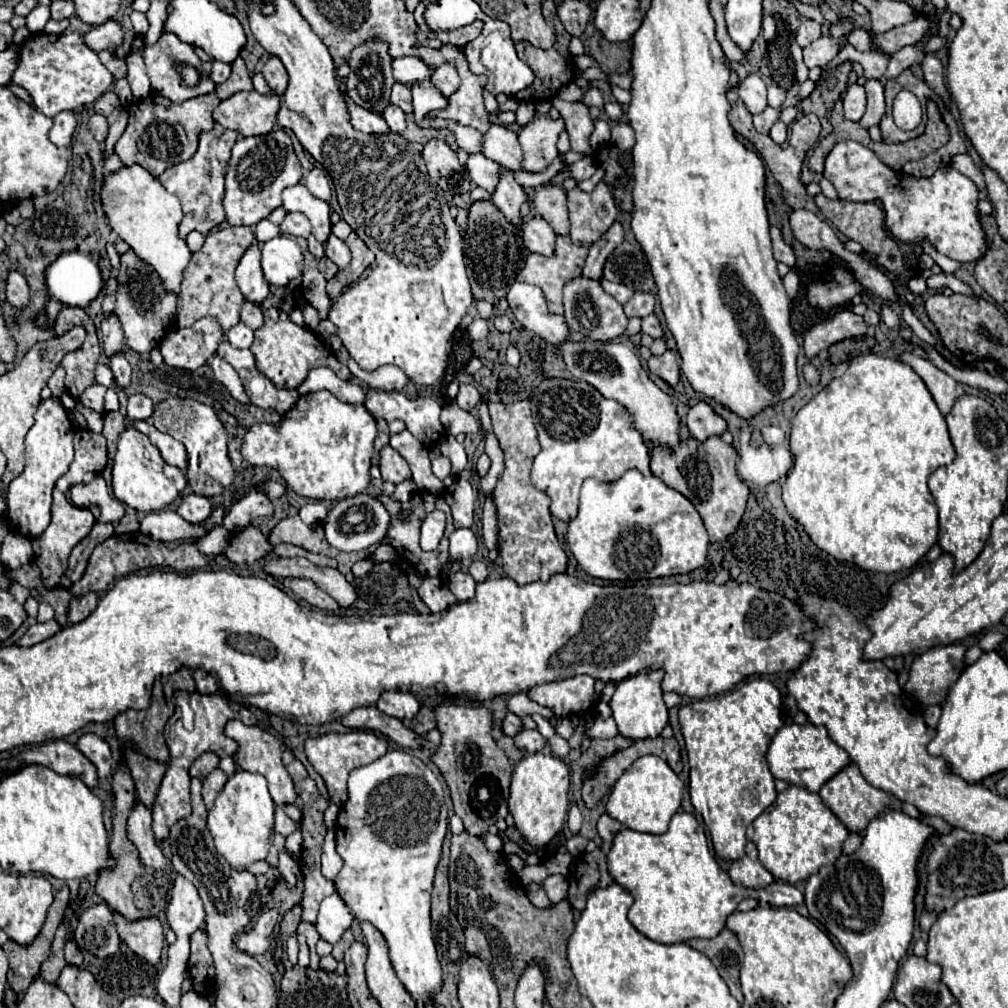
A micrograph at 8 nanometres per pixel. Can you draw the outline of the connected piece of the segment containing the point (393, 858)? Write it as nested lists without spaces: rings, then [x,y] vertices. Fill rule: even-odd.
[[[389,750],[367,766],[353,768],[349,774],[349,800],[341,806],[335,838],[337,854],[343,858],[343,868],[335,878],[337,894],[345,900],[355,920],[371,922],[385,938],[391,964],[397,978],[419,1006],[429,1002],[441,990],[441,964],[431,934],[429,900],[435,868],[441,858],[441,844],[447,834],[445,792],[439,778],[411,752]]]

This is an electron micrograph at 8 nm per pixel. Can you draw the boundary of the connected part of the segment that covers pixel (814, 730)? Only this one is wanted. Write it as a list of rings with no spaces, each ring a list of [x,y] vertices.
[[[789,724],[789,726],[783,726],[773,738],[769,752],[767,752],[767,762],[775,778],[795,784],[799,788],[805,788],[809,792],[819,792],[827,780],[831,780],[837,772],[841,772],[843,768],[851,764],[851,758],[843,748],[839,748],[829,738],[823,726]]]

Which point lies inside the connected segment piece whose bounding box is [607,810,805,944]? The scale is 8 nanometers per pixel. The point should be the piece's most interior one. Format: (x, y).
(680, 892)

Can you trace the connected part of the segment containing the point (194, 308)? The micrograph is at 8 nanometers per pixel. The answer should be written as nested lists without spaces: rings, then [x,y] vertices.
[[[229,226],[207,234],[203,248],[191,256],[189,266],[183,270],[183,282],[177,300],[179,328],[187,328],[205,316],[213,316],[223,332],[239,322],[243,294],[239,292],[235,282],[235,268],[251,244],[255,244],[255,234],[249,226]]]

